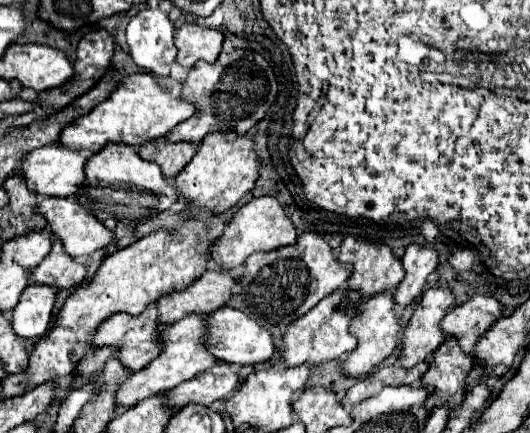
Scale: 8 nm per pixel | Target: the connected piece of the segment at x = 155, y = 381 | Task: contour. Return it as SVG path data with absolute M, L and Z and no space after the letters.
M191 314L171 326L165 326L159 332L159 342L161 342L161 352L159 356L145 366L143 370L131 374L127 378L127 382L123 382L123 386L115 392L115 400L119 408L133 408L135 404L139 404L145 398L157 396L167 388L175 388L185 380L191 380L191 376L197 376L199 372L211 368L217 360L207 352L205 344L203 344L203 332L205 332L205 314Z

